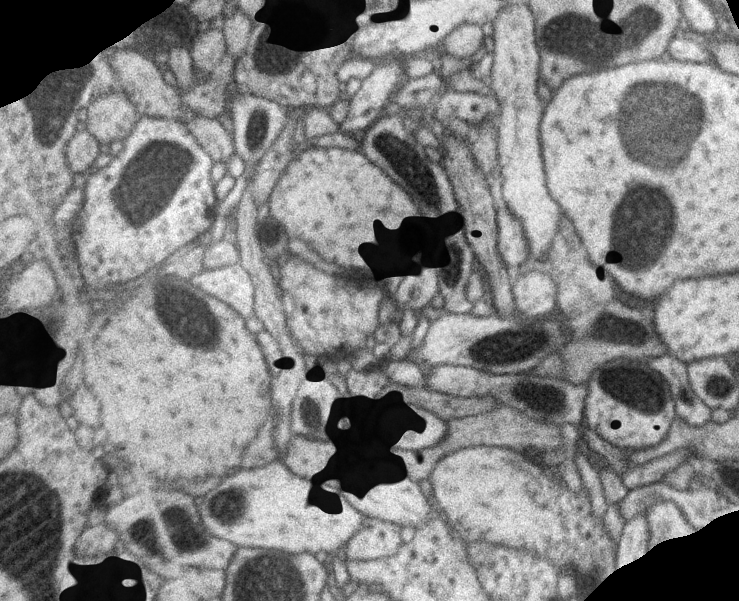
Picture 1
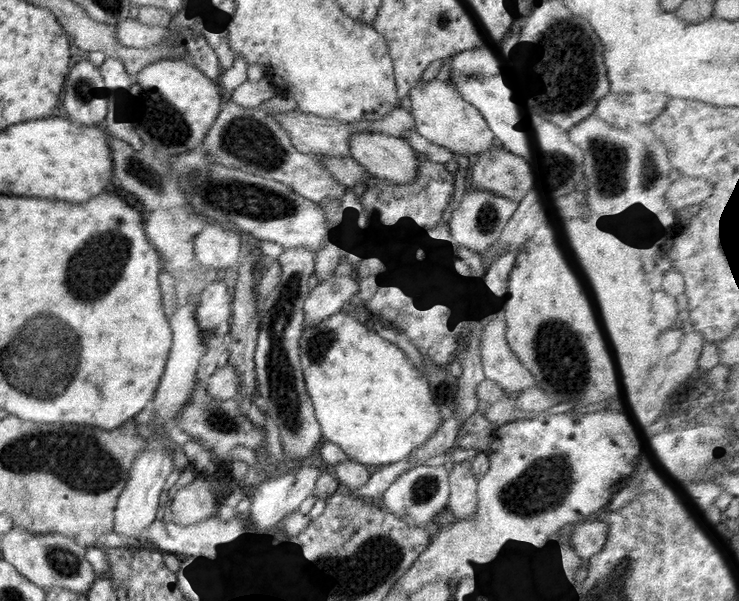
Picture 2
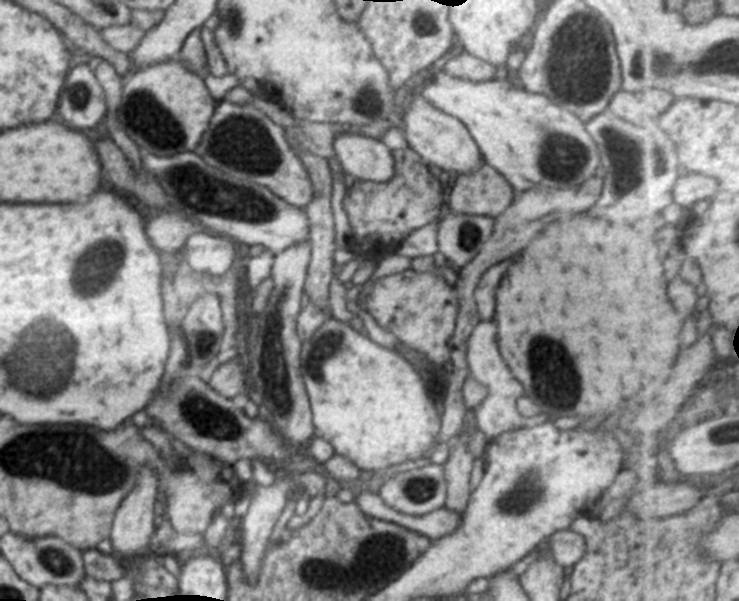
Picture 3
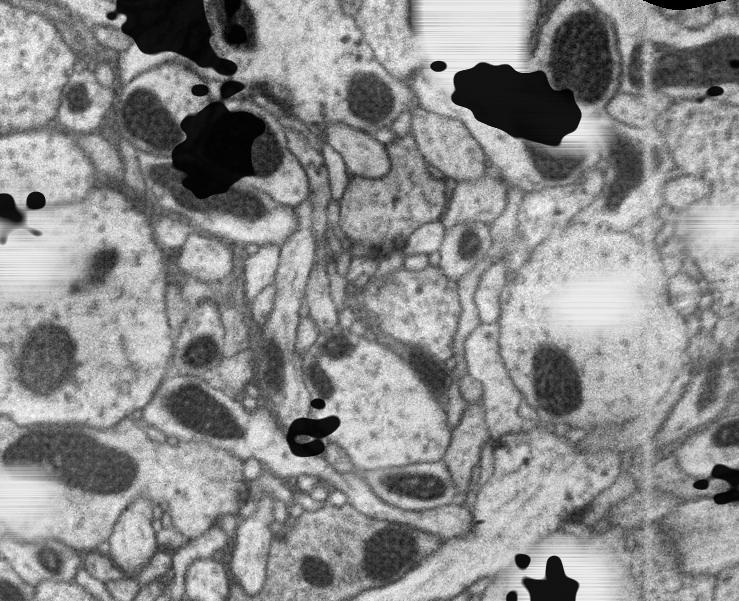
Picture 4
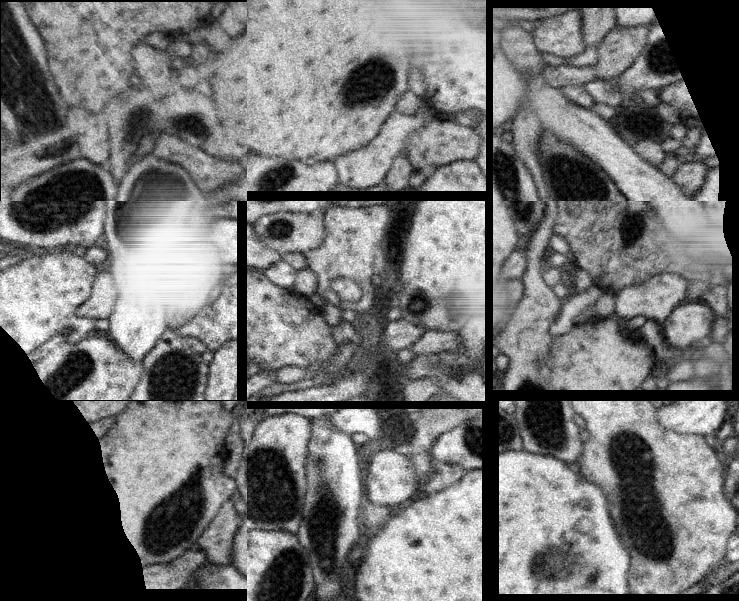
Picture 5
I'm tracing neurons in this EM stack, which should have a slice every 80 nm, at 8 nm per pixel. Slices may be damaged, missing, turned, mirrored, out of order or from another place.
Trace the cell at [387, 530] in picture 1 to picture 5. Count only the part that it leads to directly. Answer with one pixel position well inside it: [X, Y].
[99, 306]

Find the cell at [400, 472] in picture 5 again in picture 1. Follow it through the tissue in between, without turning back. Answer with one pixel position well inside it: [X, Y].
[533, 293]

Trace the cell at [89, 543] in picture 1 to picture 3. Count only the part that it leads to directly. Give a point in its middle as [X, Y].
[695, 187]

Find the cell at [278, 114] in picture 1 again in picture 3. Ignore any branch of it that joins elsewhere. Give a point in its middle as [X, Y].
[419, 491]

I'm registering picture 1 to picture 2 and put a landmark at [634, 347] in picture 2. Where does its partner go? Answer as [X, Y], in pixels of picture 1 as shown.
[96, 369]

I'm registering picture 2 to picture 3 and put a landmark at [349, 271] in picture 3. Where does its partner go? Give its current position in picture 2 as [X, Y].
[359, 266]

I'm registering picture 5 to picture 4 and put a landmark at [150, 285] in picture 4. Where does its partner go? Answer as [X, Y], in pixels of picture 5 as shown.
[432, 516]

